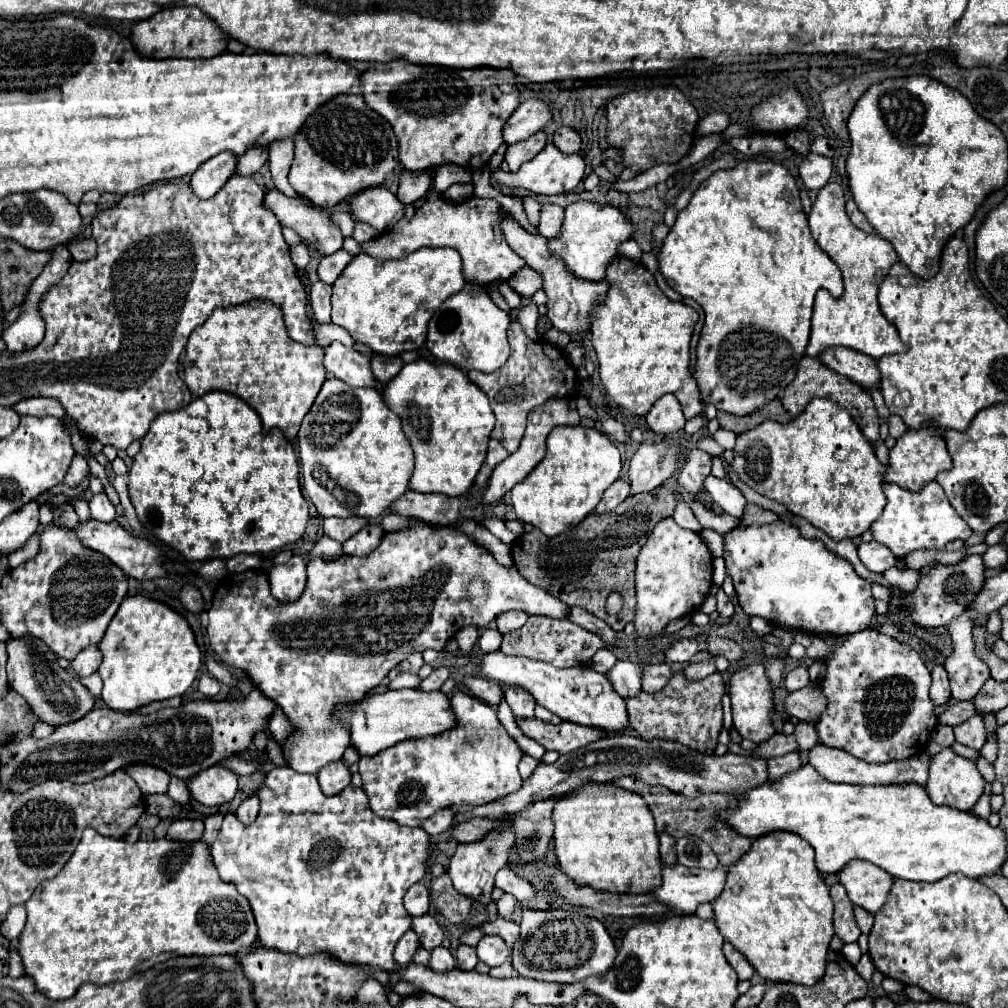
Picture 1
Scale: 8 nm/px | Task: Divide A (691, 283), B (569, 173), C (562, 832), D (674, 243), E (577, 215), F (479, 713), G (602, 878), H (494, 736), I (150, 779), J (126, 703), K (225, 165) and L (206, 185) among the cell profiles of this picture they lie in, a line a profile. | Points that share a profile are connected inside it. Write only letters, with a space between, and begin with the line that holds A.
A D
B
C G
E
F H
I
J
K L

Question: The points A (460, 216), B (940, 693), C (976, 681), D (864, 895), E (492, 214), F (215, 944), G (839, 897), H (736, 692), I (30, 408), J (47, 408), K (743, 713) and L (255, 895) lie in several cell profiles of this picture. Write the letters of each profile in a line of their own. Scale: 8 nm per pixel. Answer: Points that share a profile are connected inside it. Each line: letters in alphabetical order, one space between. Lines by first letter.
A E
B
C
D
F
G
H K
I J
L

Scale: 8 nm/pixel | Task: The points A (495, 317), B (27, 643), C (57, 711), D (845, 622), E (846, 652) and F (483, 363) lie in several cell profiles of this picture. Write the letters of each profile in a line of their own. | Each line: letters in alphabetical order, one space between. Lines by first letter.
A F
B C
D
E

